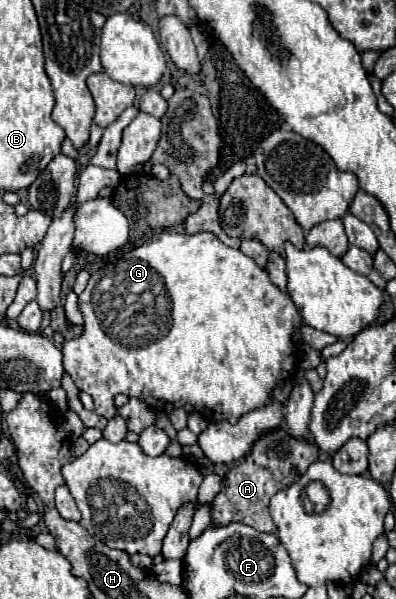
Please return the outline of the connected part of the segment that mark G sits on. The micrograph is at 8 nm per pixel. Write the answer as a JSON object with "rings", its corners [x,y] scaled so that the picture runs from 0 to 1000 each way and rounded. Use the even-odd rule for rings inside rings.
{"rings":[[[429,382],[407,384],[399,394],[369,402],[369,407],[354,407],[348,414],[328,417],[323,424],[313,424],[298,437],[247,451],[237,461],[227,461],[217,484],[197,494],[202,504],[202,518],[212,528],[212,551],[197,564],[182,568],[162,568],[157,574],[157,591],[162,594],[162,618],[182,628],[182,634],[192,638],[192,644],[227,658],[242,678],[242,691],[263,694],[263,698],[283,698],[293,691],[293,678],[288,678],[288,661],[293,658],[318,658],[318,661],[338,661],[364,668],[374,678],[384,678],[399,688],[419,688],[429,691],[444,681],[460,681],[465,674],[485,674],[490,684],[510,688],[510,694],[525,705],[556,705],[556,701],[576,701],[581,708],[591,708],[611,691],[646,684],[657,678],[667,678],[682,668],[682,654],[692,651],[702,634],[727,634],[747,624],[747,574],[737,571],[737,554],[747,544],[758,544],[758,524],[742,511],[742,504],[712,491],[677,464],[677,454],[652,447],[646,437],[636,431],[626,431],[621,424],[611,424],[606,417],[591,417],[571,407],[561,407],[540,391],[530,387],[505,387],[505,391],[460,391],[460,387],[439,387]],[[364,504],[389,504],[384,514]],[[419,504],[429,504],[429,531],[424,531],[424,548],[419,548]]]}

